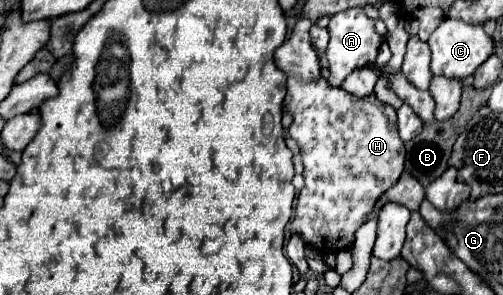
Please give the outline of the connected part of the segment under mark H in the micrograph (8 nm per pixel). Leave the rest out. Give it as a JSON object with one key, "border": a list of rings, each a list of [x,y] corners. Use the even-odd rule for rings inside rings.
{"border":[[[300,19],[292,29],[292,35],[276,49],[276,65],[288,75],[288,95],[284,101],[284,111],[294,115],[288,129],[290,137],[300,145],[304,159],[304,179],[306,185],[298,195],[296,217],[290,223],[290,233],[300,235],[306,245],[314,247],[320,255],[330,255],[342,249],[350,249],[354,243],[354,233],[360,225],[368,221],[378,195],[390,189],[404,171],[404,143],[396,129],[396,111],[390,105],[380,103],[374,95],[364,99],[354,99],[340,87],[330,87],[320,73],[320,61],[310,45],[310,19]]]}

